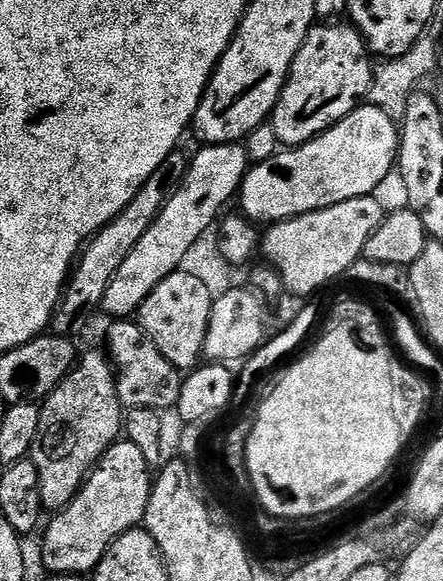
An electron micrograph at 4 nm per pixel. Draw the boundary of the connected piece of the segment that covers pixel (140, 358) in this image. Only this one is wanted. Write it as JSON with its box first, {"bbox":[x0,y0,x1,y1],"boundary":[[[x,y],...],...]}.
{"bbox":[106,320,184,412],"boundary":[[[115,320],[107,330],[106,353],[109,355],[117,375],[117,396],[124,411],[133,408],[149,408],[160,412],[174,411],[181,396],[184,375],[165,356],[161,356],[157,344],[145,336],[135,320]]]}

